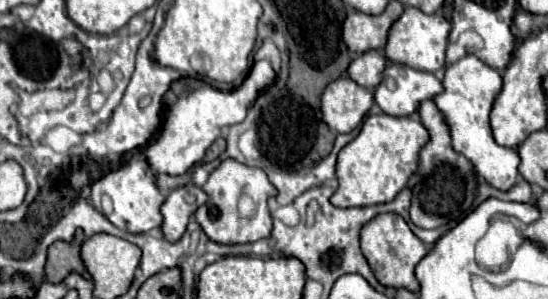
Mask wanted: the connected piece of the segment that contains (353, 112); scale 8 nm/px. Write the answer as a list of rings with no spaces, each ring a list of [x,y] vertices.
[[[341,76],[329,82],[321,94],[323,122],[335,134],[345,134],[363,122],[373,104],[373,94],[357,86],[351,78]]]

